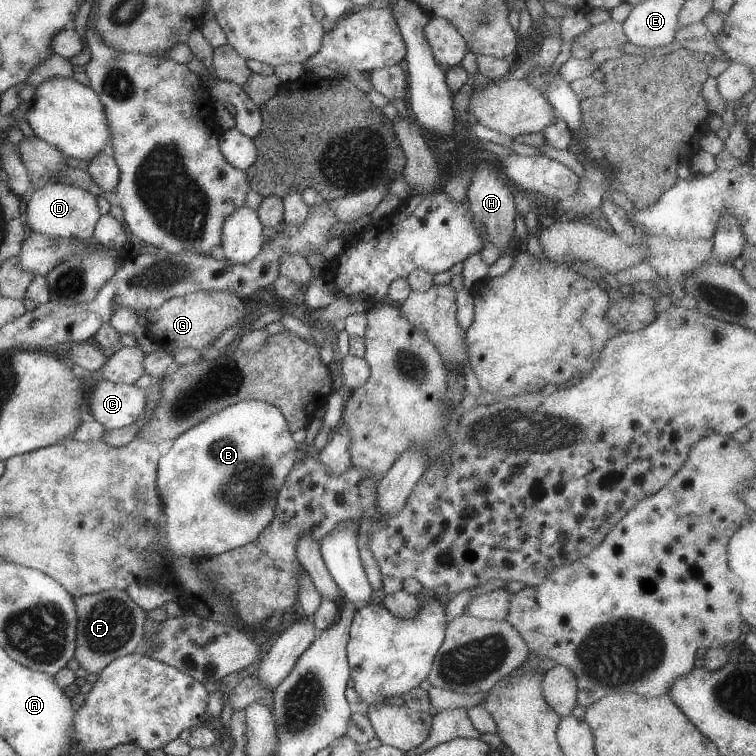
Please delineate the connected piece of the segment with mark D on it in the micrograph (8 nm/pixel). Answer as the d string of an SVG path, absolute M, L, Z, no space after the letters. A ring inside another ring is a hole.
M60 182L45 185L28 193L26 198L25 226L27 230L51 238L88 239L92 236L96 220L101 215L96 205L96 196Z

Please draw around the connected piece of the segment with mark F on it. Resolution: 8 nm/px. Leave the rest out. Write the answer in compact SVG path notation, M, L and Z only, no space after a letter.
M109 589L92 595L74 597L76 610L76 647L74 658L87 673L98 673L109 662L138 651L144 636L146 612L125 591Z

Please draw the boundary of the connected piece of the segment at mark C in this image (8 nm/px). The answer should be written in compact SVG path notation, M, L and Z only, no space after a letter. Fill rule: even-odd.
M103 380L92 388L88 408L95 421L113 430L127 426L141 416L145 397L144 388Z

